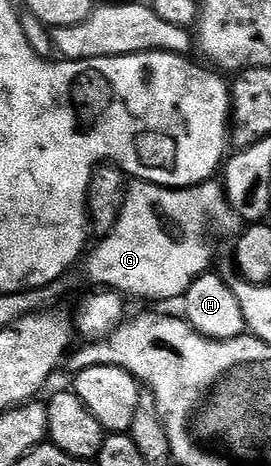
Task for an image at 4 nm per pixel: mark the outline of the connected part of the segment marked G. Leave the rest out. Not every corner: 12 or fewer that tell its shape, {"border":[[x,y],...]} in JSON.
{"border":[[133,182],[93,286],[174,301],[211,267],[223,186]]}

